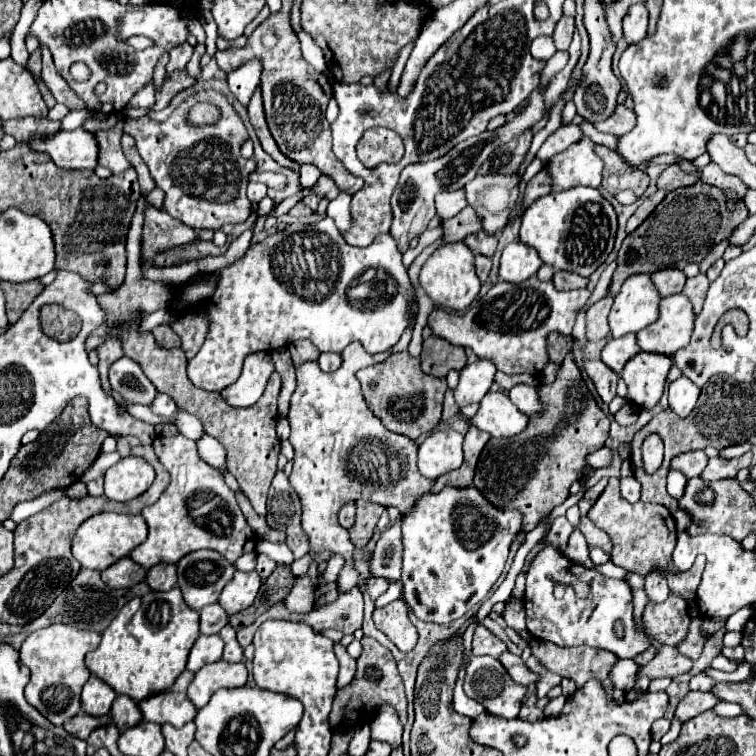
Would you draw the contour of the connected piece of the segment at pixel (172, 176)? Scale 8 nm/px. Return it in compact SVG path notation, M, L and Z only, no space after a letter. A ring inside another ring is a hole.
M196 90L190 94L166 122L150 120L148 116L126 120L126 134L134 136L138 152L146 162L156 186L164 190L164 204L170 216L178 218L194 230L216 230L224 224L244 222L252 214L252 202L246 198L246 186L250 174L256 170L254 158L242 158L240 144L248 138L242 118L232 104L216 90ZM198 100L214 100L222 108L222 120L212 128L190 128L182 120L182 112Z

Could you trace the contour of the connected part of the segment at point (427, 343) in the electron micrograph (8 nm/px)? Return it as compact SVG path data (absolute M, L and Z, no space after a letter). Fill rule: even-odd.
M430 336L422 344L420 364L422 364L422 372L430 376L446 378L450 370L460 372L466 366L466 354L464 354L464 348L452 346L438 336Z

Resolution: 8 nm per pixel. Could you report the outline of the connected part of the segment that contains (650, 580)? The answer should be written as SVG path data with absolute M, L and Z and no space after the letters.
M654 570L646 574L646 594L648 594L648 600L652 602L666 600L666 596L670 594L670 588L666 582L666 574L662 570Z

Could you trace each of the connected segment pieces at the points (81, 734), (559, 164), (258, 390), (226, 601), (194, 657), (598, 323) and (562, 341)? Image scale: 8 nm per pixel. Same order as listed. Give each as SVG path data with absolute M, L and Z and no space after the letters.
M76 714L74 718L70 718L64 728L66 732L70 732L72 736L80 738L80 740L86 740L90 736L92 730L96 730L98 726L106 726L108 724L108 716L90 716L90 714Z
M582 138L578 144L572 144L568 150L556 154L550 160L552 192L568 190L574 186L594 186L602 182L603 162L594 154L594 142Z
M254 352L246 356L242 376L236 384L222 392L222 398L230 406L252 406L264 392L270 374L274 372L274 364L268 352Z
M234 572L234 578L226 584L218 602L228 614L236 614L254 602L258 590L260 590L258 572Z
M216 634L214 636L200 636L190 650L186 668L190 672L198 672L204 664L218 662L222 658L222 648L224 648L224 642L220 636L216 636Z
M612 296L602 298L600 302L596 302L594 306L588 308L588 316L586 316L586 336L588 340L602 340L608 336L610 328L608 328L608 312L612 308Z
M550 336L550 362L562 364L562 360L570 348L572 348L570 336Z

